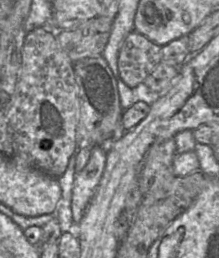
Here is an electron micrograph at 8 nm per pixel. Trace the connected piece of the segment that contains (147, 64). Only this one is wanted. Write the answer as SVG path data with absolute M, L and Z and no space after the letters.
M132 30L124 39L118 53L120 77L130 88L141 83L162 61L160 45Z

